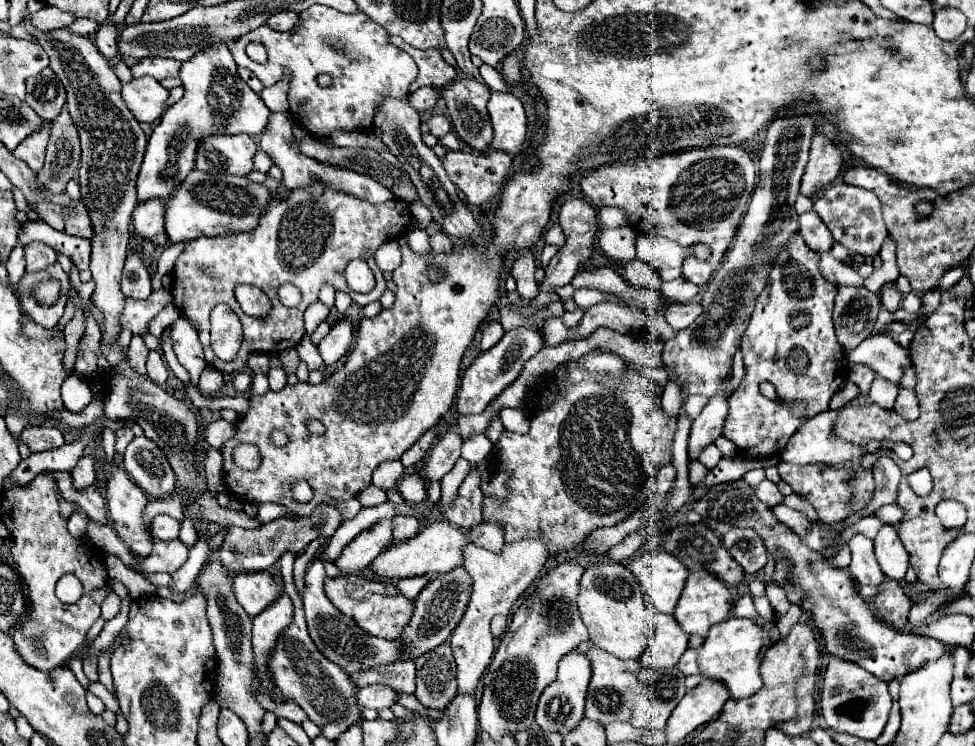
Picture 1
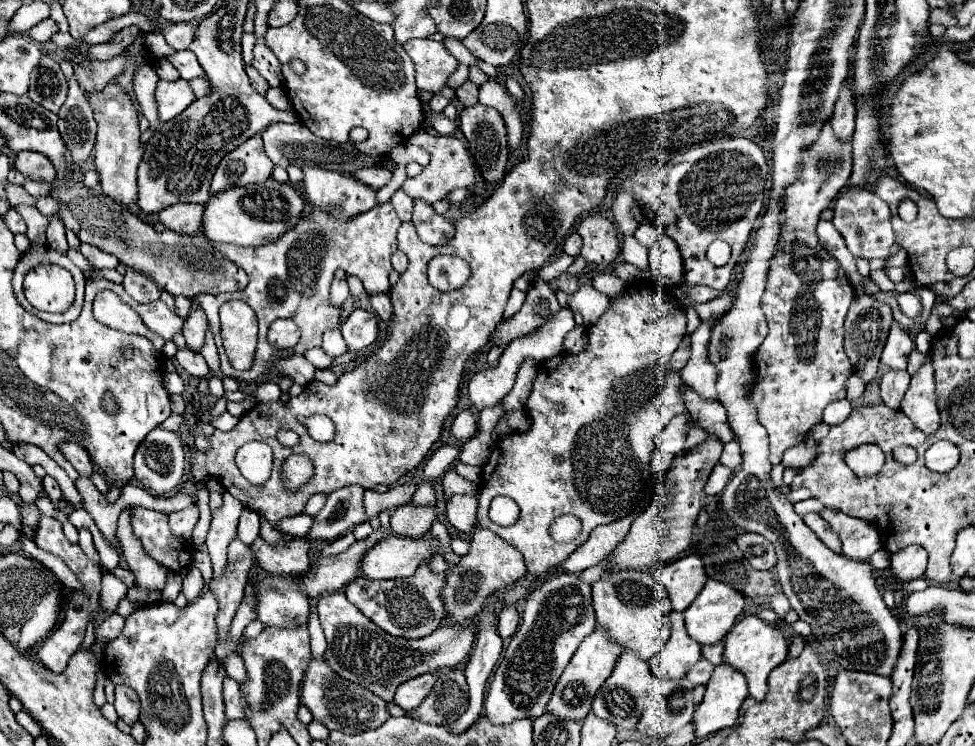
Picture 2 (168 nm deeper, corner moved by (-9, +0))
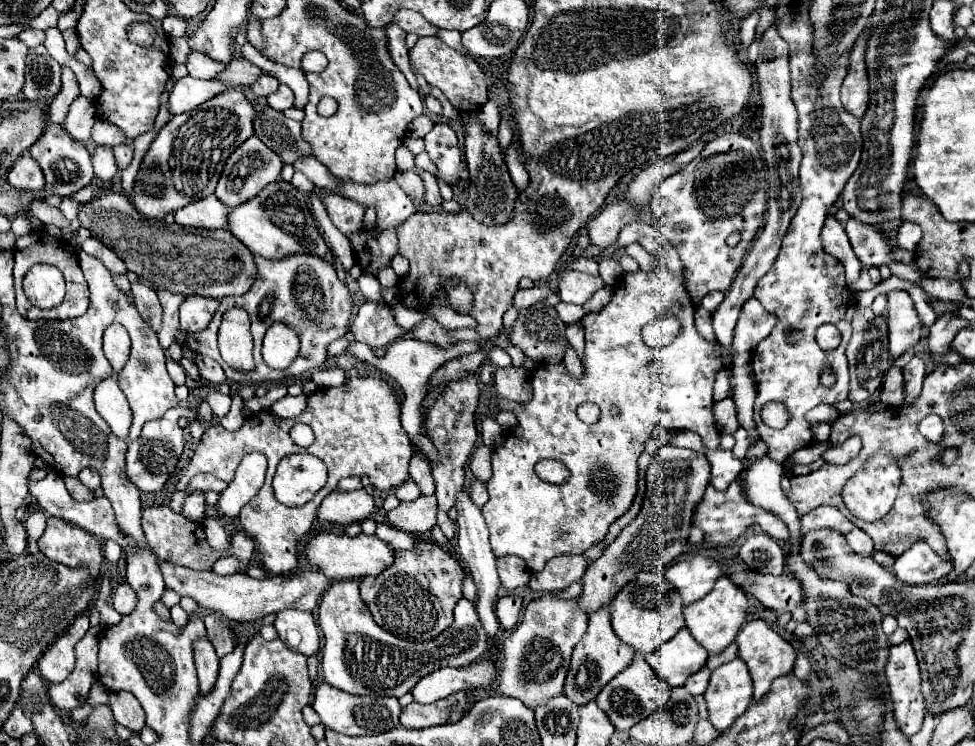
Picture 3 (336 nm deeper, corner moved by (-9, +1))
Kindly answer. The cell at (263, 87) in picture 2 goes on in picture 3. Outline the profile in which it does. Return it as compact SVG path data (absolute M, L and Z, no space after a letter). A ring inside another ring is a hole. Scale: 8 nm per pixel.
M268 74L260 76L260 78L252 84L252 90L254 90L256 96L268 96L268 94L272 94L276 88L278 88L278 80L272 78L272 76L268 76Z

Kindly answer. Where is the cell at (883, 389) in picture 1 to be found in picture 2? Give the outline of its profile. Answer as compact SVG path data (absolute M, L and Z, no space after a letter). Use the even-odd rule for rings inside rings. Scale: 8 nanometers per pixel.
M884 371L880 377L880 395L890 409L900 409L900 401L910 385L908 371Z

